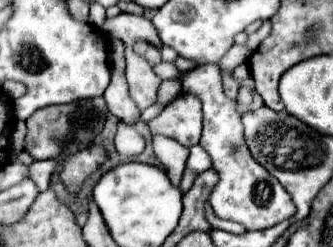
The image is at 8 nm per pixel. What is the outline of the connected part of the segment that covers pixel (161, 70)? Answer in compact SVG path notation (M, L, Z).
M162 62L154 68L154 72L162 78L162 80L170 80L170 78L178 78L180 76L180 70L172 64L172 62Z

